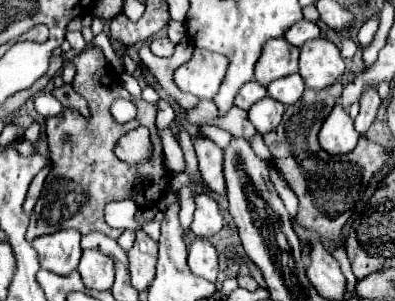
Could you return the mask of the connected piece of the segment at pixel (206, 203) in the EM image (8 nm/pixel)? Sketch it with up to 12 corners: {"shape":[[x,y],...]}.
{"shape":[[195,198],[191,232],[209,238],[223,228],[215,198]]}

